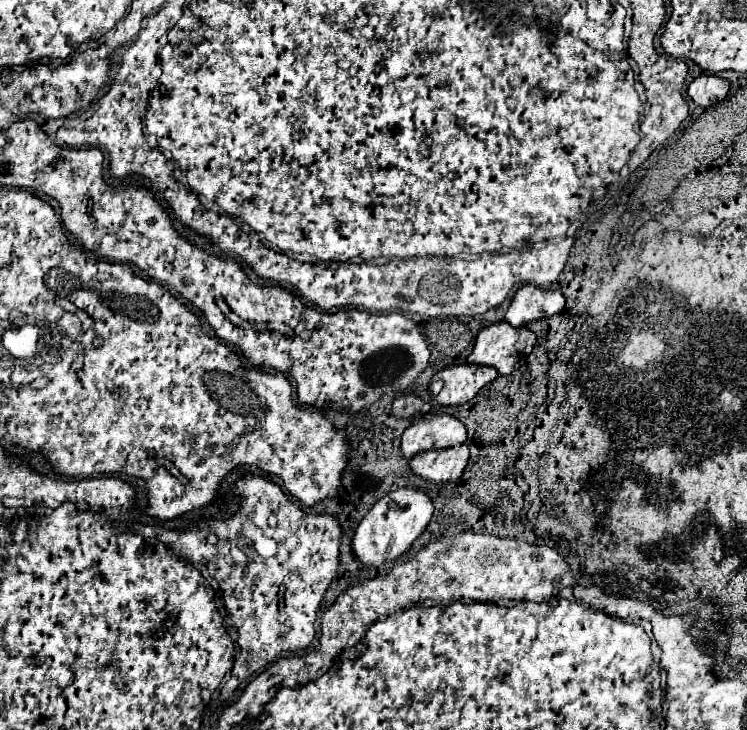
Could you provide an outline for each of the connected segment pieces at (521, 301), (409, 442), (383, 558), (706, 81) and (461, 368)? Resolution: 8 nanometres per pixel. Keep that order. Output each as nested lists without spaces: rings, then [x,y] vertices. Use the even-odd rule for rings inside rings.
[[[524,285],[516,291],[506,311],[506,321],[512,327],[522,327],[536,319],[558,313],[564,307],[564,303],[566,303],[564,295],[558,289],[540,289],[540,287]]]
[[[416,415],[402,435],[406,459],[428,449],[446,449],[466,443],[466,427],[452,415]]]
[[[404,487],[388,493],[386,497],[374,503],[374,507],[366,513],[366,517],[356,527],[352,539],[352,549],[356,557],[364,565],[376,565],[376,567],[394,561],[396,557],[406,553],[414,543],[414,539],[426,529],[426,525],[432,519],[432,511],[434,507],[430,497],[418,489]]]
[[[700,75],[688,87],[690,99],[700,107],[710,107],[720,103],[728,95],[728,91],[730,83],[716,75]]]
[[[460,363],[438,371],[436,377],[442,379],[444,385],[434,399],[440,405],[462,405],[470,401],[484,385],[492,383],[498,377],[498,373],[496,369],[486,365]]]

